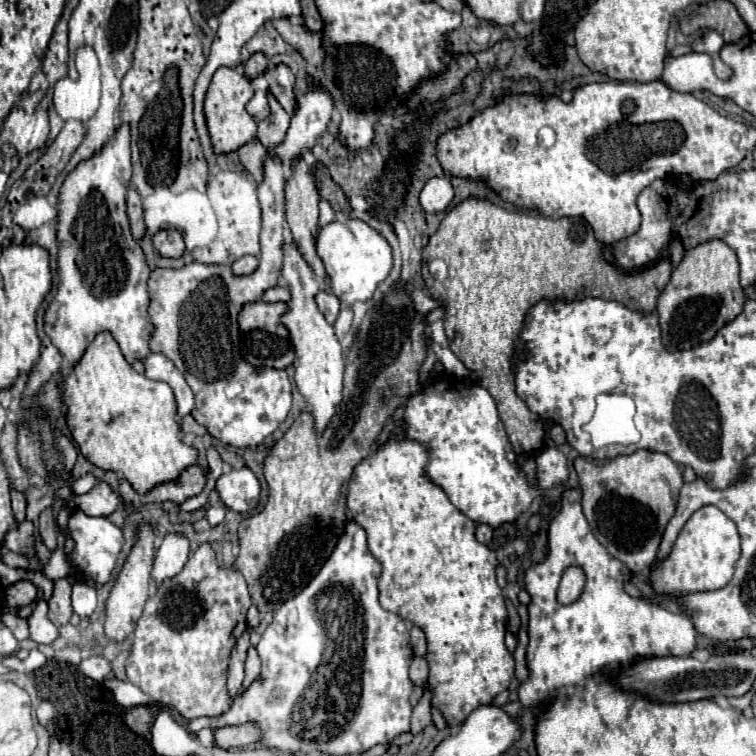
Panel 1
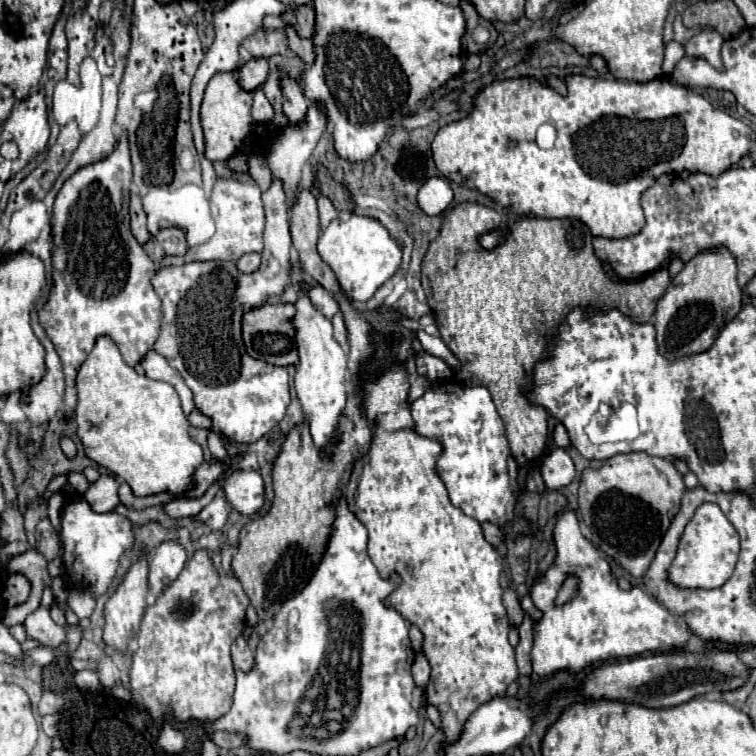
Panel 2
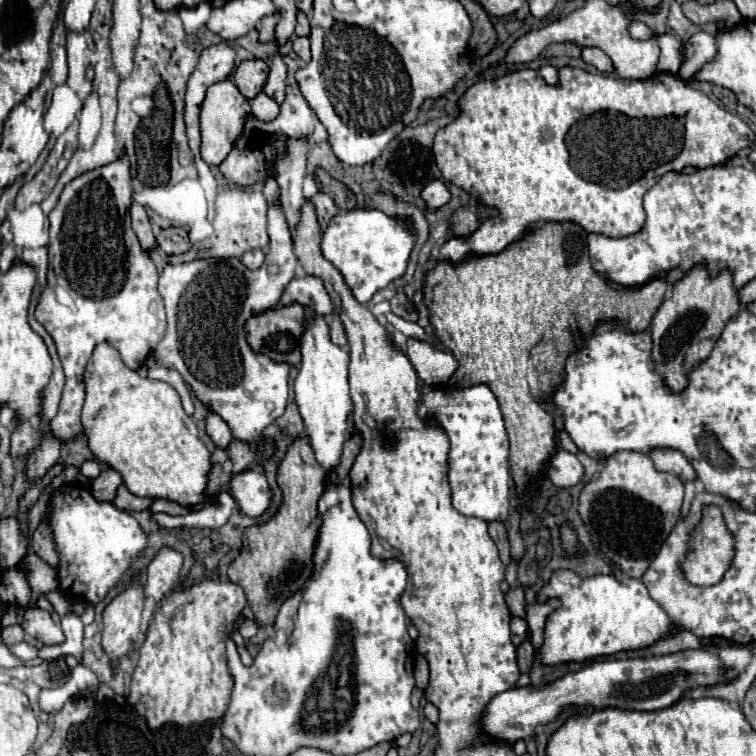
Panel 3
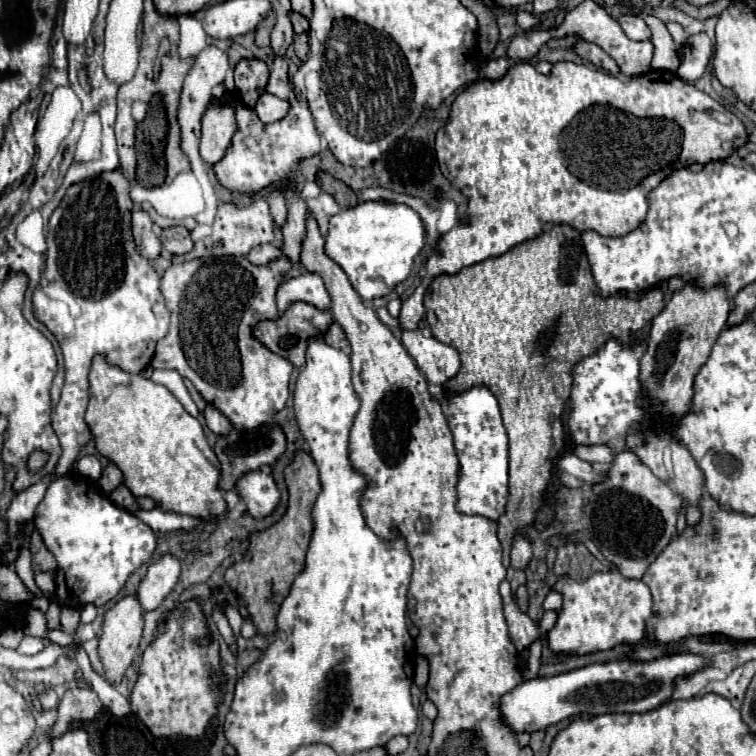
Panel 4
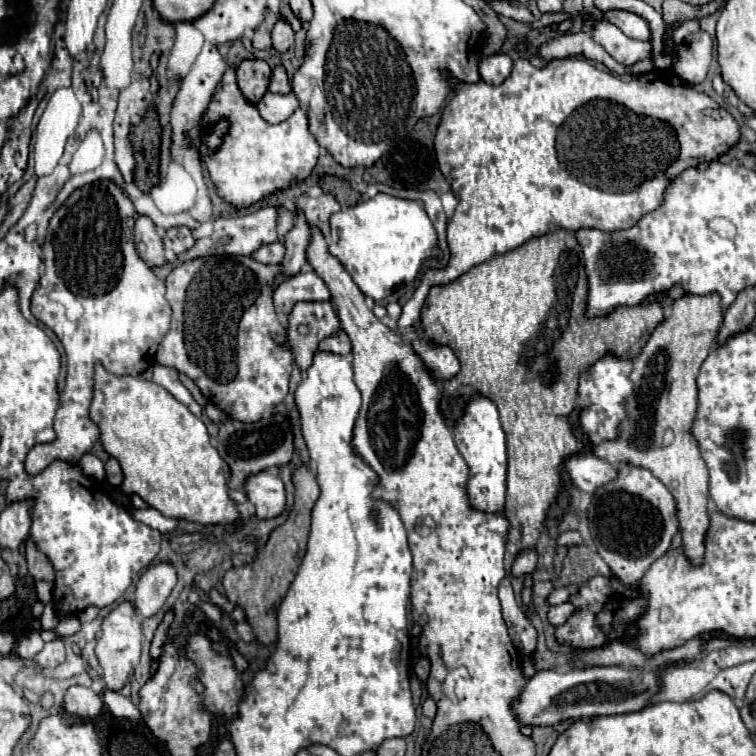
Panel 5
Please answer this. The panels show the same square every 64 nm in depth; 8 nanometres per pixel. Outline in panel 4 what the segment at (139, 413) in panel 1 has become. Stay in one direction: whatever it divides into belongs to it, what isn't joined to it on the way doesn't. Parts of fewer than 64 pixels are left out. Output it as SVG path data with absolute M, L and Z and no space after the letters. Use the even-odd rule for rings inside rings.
M102 354L94 356L88 380L90 402L84 420L94 436L96 450L122 470L124 484L136 498L148 496L158 502L160 510L190 514L198 518L218 516L226 512L226 502L222 498L222 492L218 490L220 462L216 460L214 450L204 438L200 422L188 412L184 412L182 404L166 386L156 384L140 374L126 372L116 364L108 364L108 360Z

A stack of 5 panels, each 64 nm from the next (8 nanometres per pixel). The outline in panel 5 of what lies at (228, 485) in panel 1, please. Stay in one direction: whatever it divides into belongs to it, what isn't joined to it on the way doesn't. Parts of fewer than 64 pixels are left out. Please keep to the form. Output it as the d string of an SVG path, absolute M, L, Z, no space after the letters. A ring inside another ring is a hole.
M264 470L246 478L244 492L252 502L258 518L274 518L284 510L286 492L282 480L276 474Z

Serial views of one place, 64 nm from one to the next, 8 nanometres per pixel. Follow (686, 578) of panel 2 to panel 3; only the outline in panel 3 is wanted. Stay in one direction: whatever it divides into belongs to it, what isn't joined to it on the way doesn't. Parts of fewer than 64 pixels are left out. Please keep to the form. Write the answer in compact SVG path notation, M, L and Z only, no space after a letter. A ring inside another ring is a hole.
M706 506L702 510L702 520L700 524L690 532L690 548L680 564L682 568L682 574L684 578L694 584L694 586L712 586L712 584L718 584L724 574L728 572L730 564L732 564L732 558L734 558L734 534L728 530L726 522L724 522L724 516L720 512L718 506Z

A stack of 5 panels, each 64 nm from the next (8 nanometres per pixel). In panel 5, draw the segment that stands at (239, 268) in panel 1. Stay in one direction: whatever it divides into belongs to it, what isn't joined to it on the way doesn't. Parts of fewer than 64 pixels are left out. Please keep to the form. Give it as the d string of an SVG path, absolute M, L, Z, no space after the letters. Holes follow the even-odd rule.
M280 242L264 244L256 252L252 252L252 258L262 264L280 264L284 258L284 244L280 244Z

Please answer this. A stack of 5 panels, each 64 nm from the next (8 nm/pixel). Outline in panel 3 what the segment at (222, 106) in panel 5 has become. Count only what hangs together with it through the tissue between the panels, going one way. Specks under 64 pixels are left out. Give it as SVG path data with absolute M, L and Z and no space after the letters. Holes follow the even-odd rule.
M290 90L288 96L286 96L286 100L284 100L284 104L282 104L280 116L274 122L261 122L254 118L254 116L248 117L244 126L244 134L236 140L234 150L220 164L222 174L232 184L254 184L254 182L262 182L266 178L266 174L272 174L272 168L270 166L274 162L274 154L278 150L284 150L284 140L312 136L314 124L316 124L316 118L314 118L308 102L304 100L304 96L302 94L292 94L292 90Z

